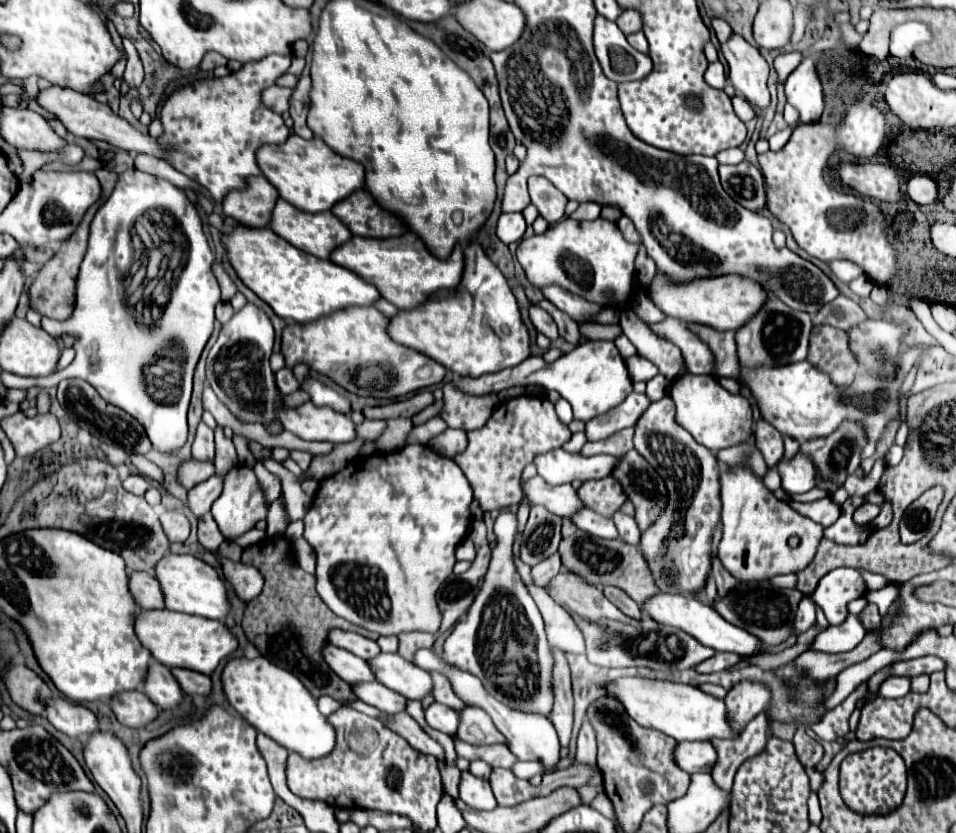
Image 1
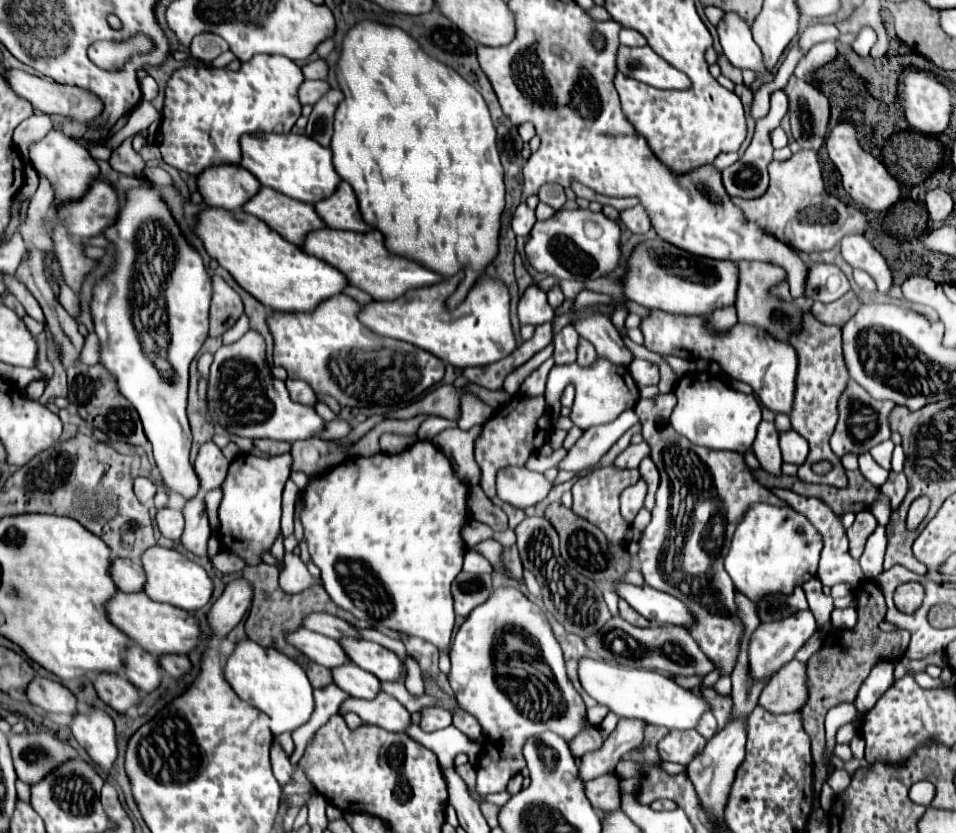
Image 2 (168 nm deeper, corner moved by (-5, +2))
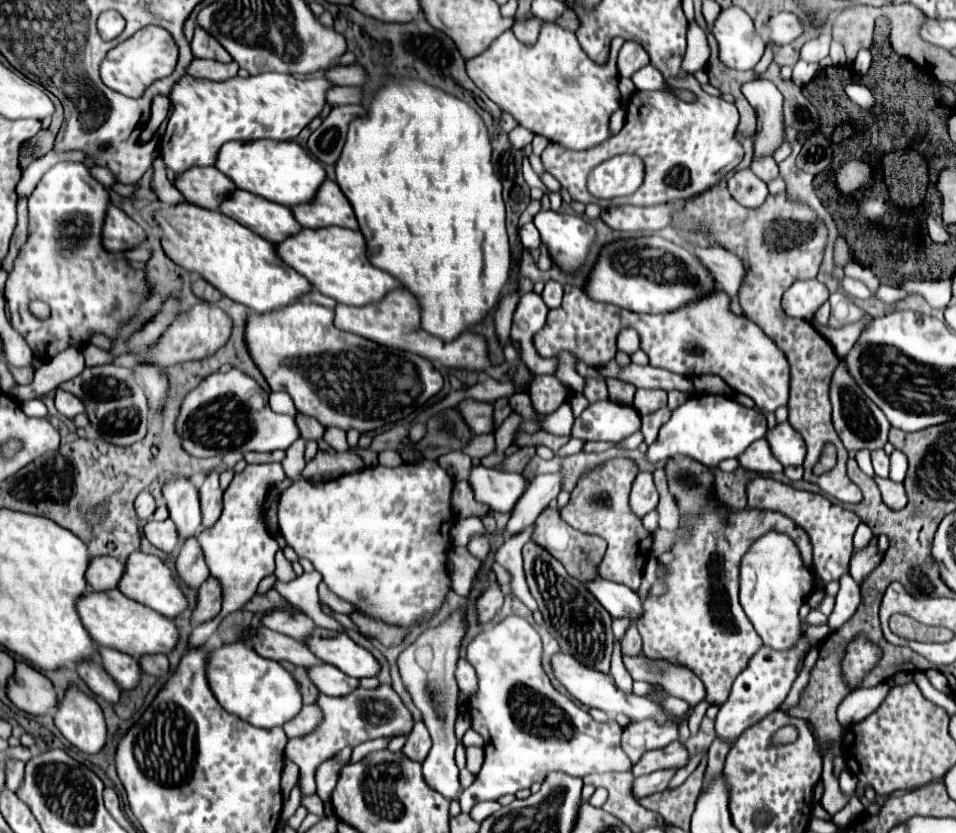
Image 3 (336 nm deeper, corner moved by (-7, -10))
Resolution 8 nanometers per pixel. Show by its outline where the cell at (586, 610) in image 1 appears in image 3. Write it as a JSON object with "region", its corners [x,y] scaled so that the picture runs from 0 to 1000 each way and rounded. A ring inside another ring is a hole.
{"region":[[[652,788],[652,795],[654,795],[654,802],[658,804],[658,809],[662,812],[662,816],[691,821],[698,828],[698,833],[714,838],[721,848],[727,848],[733,840],[737,840],[735,819],[712,800],[704,800],[704,797],[698,797],[691,792],[683,795],[673,788],[664,788],[664,790]]]}

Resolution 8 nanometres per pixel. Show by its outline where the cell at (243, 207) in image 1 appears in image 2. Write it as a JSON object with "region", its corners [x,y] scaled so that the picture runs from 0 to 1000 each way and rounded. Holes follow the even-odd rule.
{"region":[[[233,197],[208,209],[206,223],[219,247],[250,252],[271,233],[273,218],[254,199]]]}

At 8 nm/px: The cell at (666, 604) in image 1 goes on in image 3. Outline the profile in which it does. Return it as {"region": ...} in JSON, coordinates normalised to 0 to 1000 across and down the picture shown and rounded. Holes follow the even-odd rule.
{"region":[[[622,694],[620,699],[614,699],[614,708],[627,720],[627,725],[641,739],[658,739],[662,744],[668,742],[671,737],[671,718],[658,708],[652,701],[643,701],[633,694]]]}

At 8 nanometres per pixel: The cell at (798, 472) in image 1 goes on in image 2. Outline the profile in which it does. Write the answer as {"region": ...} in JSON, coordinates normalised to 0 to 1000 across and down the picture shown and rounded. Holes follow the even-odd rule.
{"region":[[[832,516],[819,519],[815,533],[817,533],[817,543],[819,543],[819,555],[832,557],[832,559],[838,559],[842,555],[844,545],[846,545],[846,535]]]}

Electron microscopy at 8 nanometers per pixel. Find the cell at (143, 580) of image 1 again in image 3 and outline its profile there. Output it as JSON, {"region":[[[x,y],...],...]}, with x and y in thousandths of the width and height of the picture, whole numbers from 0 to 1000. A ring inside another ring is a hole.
{"region":[[[95,670],[93,684],[89,687],[91,703],[95,703],[97,708],[118,708],[122,706],[122,699],[129,691],[129,682],[131,679],[122,670]]]}

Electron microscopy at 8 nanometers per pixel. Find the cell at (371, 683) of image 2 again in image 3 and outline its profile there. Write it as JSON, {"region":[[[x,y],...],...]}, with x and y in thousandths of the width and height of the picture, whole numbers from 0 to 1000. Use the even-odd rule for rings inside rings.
{"region":[[[346,797],[327,800],[327,804],[321,804],[321,809],[323,809],[323,816],[332,824],[332,828],[342,836],[365,833],[367,828],[371,828],[376,824],[373,814],[363,812],[361,807],[357,807],[355,802],[346,800]]]}

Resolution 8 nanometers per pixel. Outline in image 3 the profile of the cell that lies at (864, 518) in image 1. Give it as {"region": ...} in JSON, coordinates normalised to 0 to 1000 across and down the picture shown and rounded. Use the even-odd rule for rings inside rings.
{"region":[[[913,646],[913,651],[911,651],[905,660],[896,663],[896,665],[890,670],[888,687],[890,687],[890,691],[896,696],[896,701],[901,701],[903,694],[905,694],[919,675],[922,675],[922,665],[919,665],[919,660],[917,660],[917,646]]]}

